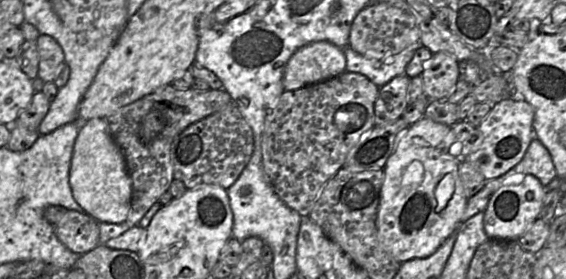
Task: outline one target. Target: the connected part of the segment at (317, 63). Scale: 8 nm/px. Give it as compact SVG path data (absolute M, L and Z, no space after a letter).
M318 41L299 48L288 60L284 75L285 91L292 91L322 82L346 71L342 48L327 41Z

